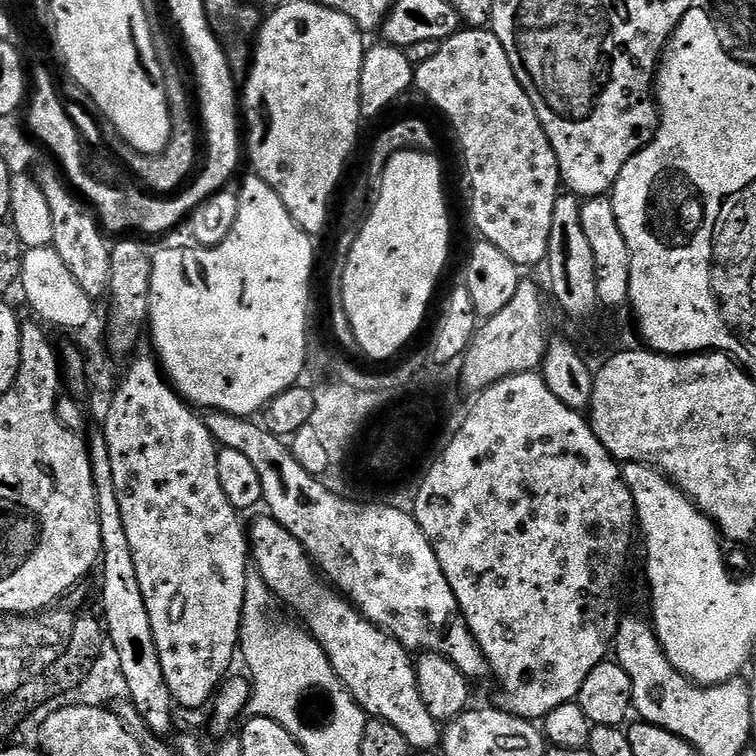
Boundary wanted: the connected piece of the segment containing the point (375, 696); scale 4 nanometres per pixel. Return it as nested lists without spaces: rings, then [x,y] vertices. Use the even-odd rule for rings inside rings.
[[[264,514],[261,520],[253,522],[252,528],[250,524],[250,560],[261,572],[273,597],[277,601],[289,604],[304,619],[302,624],[308,635],[313,636],[324,648],[324,653],[334,666],[337,678],[347,686],[348,692],[359,702],[365,713],[369,717],[385,720],[390,722],[390,726],[395,726],[402,734],[402,738],[406,738],[409,749],[432,748],[435,744],[437,747],[438,721],[430,718],[430,710],[426,710],[426,705],[422,703],[422,694],[418,694],[416,666],[409,649],[389,636],[384,629],[371,624],[343,595],[333,591],[318,575],[304,547],[278,521],[272,519],[271,515]]]

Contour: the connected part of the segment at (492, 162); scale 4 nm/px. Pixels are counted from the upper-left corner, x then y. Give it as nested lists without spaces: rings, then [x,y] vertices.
[[[464,28],[455,32],[452,37],[441,43],[438,54],[434,54],[426,62],[415,65],[414,88],[415,91],[420,91],[434,107],[441,108],[452,119],[452,124],[456,127],[456,136],[460,139],[461,150],[464,151],[464,164],[468,167],[468,180],[472,183],[472,224],[481,232],[479,235],[494,246],[498,246],[498,250],[502,250],[502,254],[506,254],[506,258],[510,258],[510,262],[514,262],[516,267],[521,270],[532,268],[535,264],[543,265],[548,258],[550,226],[554,219],[554,202],[562,191],[560,167],[558,158],[554,154],[554,146],[550,146],[550,138],[546,138],[546,130],[534,110],[534,102],[530,102],[526,90],[522,90],[522,82],[518,82],[518,74],[514,74],[514,66],[510,66],[510,58],[506,54],[502,42],[498,42],[498,38],[491,30],[482,28]]]

